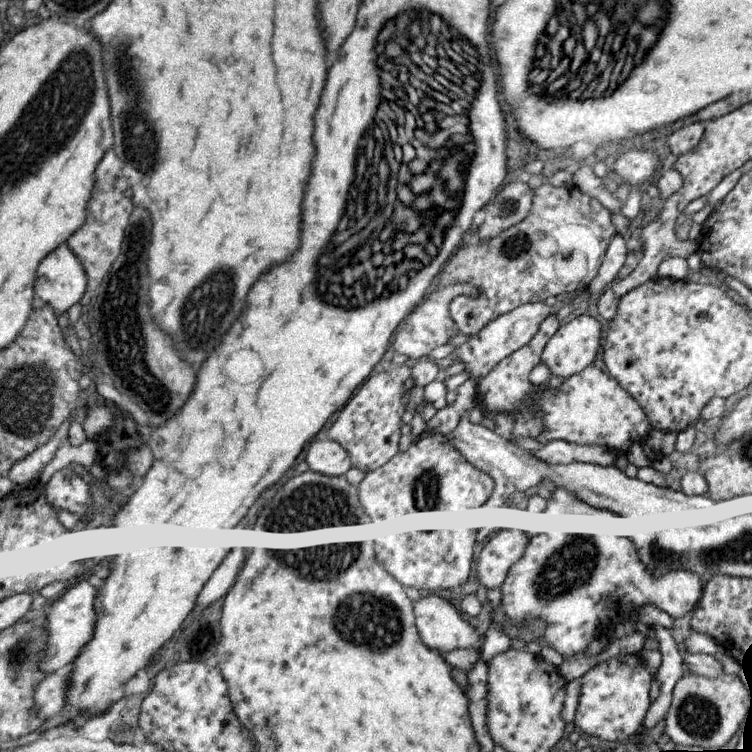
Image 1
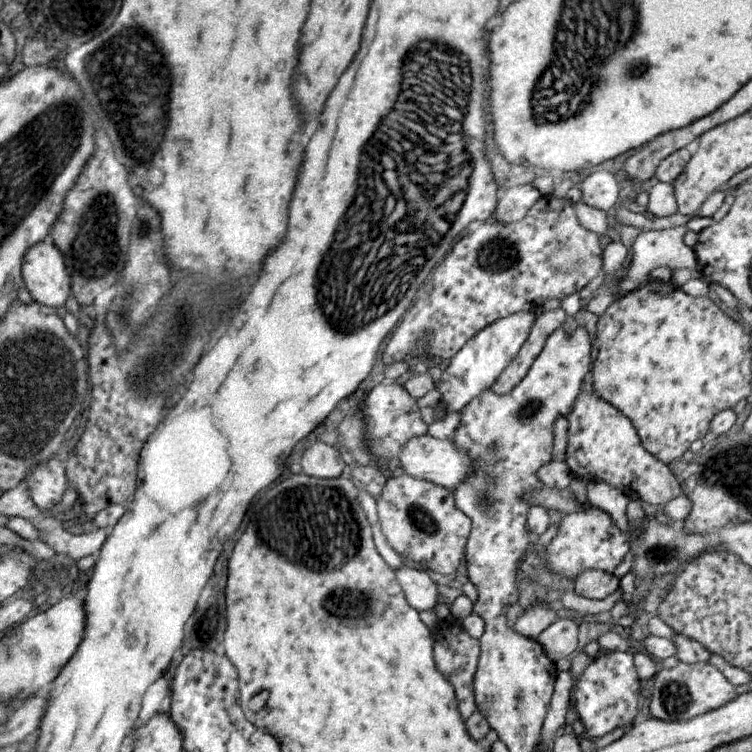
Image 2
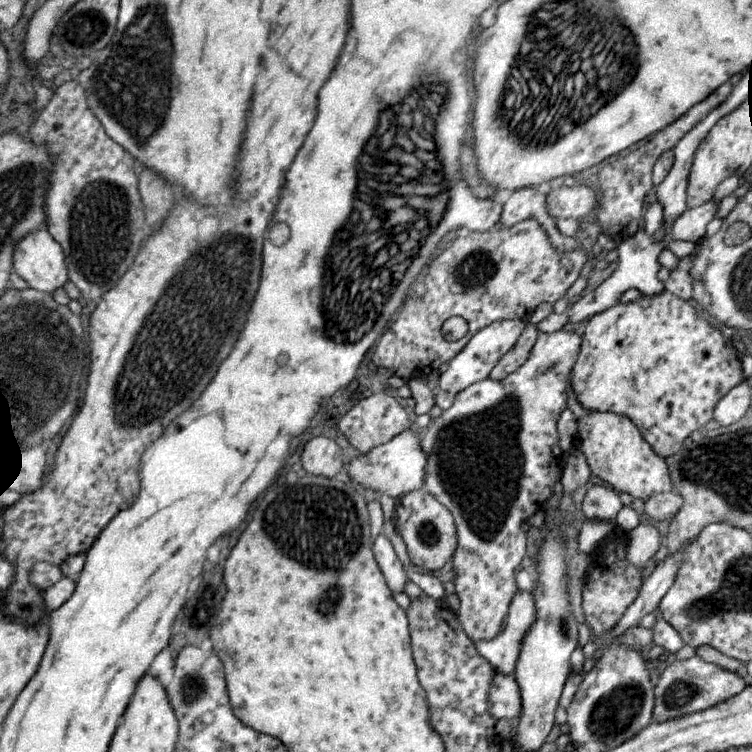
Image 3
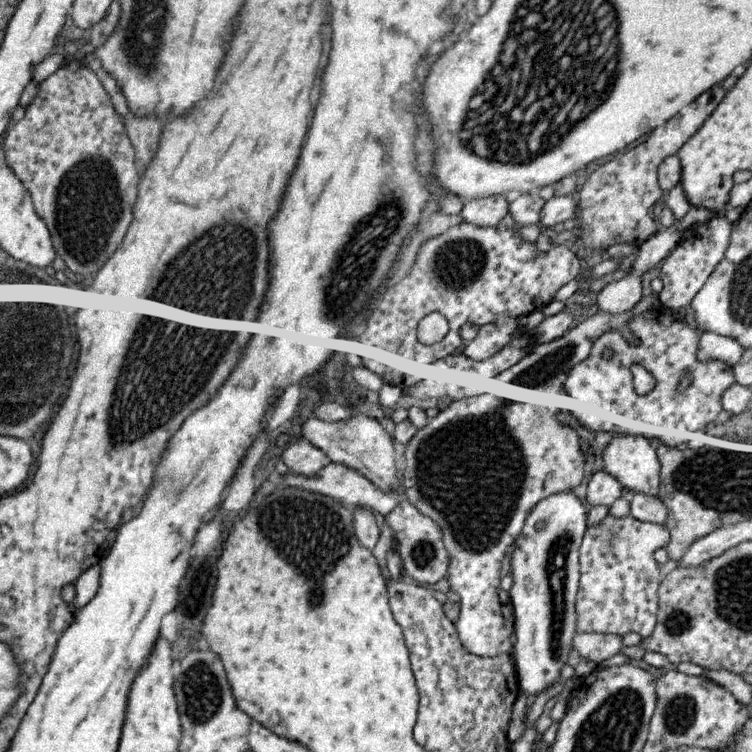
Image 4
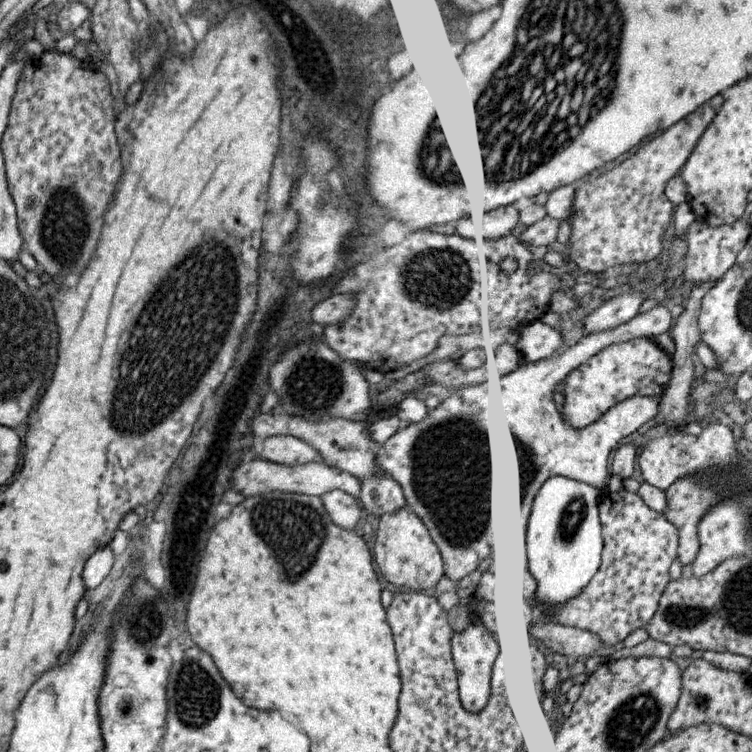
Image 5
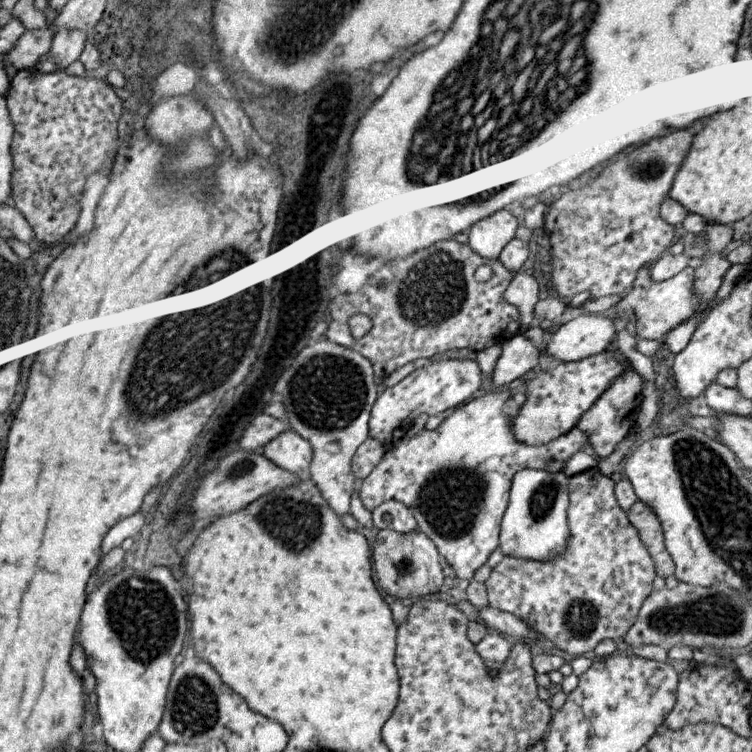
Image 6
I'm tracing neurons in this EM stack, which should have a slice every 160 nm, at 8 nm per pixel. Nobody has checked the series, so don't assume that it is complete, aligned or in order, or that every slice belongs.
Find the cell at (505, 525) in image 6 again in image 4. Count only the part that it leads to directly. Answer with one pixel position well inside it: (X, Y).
(545, 556)

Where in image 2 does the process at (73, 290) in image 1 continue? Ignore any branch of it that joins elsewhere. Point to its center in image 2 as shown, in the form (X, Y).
(43, 269)

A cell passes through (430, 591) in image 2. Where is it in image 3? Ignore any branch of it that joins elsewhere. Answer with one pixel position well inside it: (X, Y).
(388, 561)

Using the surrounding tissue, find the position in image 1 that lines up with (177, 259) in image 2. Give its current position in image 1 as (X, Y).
(175, 249)

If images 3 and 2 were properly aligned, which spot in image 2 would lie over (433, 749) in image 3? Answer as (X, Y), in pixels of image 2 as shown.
(440, 740)

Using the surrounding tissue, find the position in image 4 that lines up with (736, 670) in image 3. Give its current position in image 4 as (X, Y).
(733, 683)

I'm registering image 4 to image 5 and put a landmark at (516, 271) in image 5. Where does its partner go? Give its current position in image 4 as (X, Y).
(514, 262)

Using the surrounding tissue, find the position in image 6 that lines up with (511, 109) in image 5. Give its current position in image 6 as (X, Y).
(486, 100)

